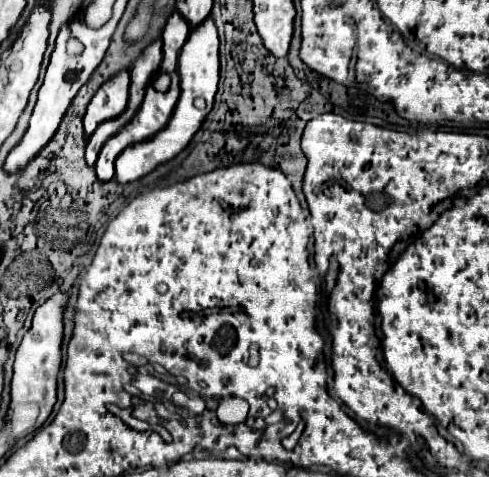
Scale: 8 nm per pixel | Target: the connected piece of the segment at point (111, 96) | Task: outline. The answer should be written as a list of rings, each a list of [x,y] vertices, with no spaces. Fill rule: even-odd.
[[[119,71],[109,81],[105,81],[105,85],[101,85],[101,89],[97,89],[97,93],[93,95],[93,101],[89,101],[83,121],[85,135],[89,137],[97,129],[97,125],[101,125],[101,121],[117,117],[125,109],[127,97],[129,97],[129,73]]]

